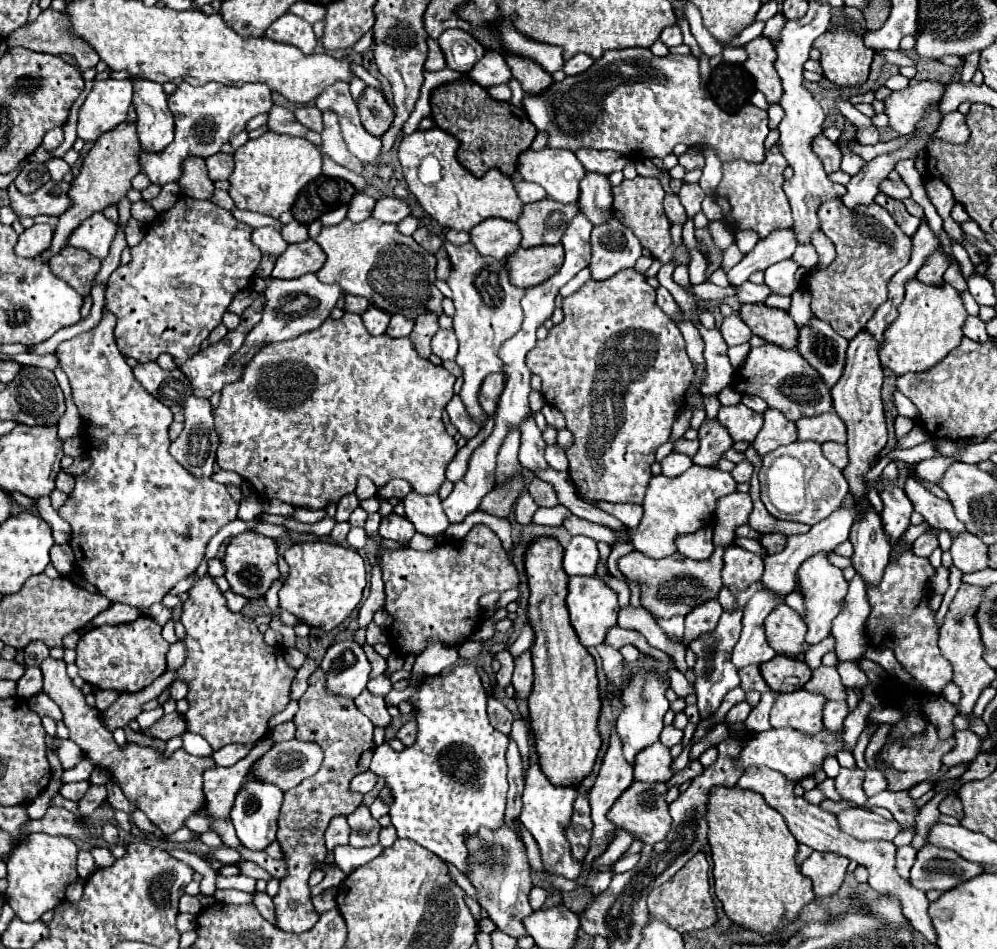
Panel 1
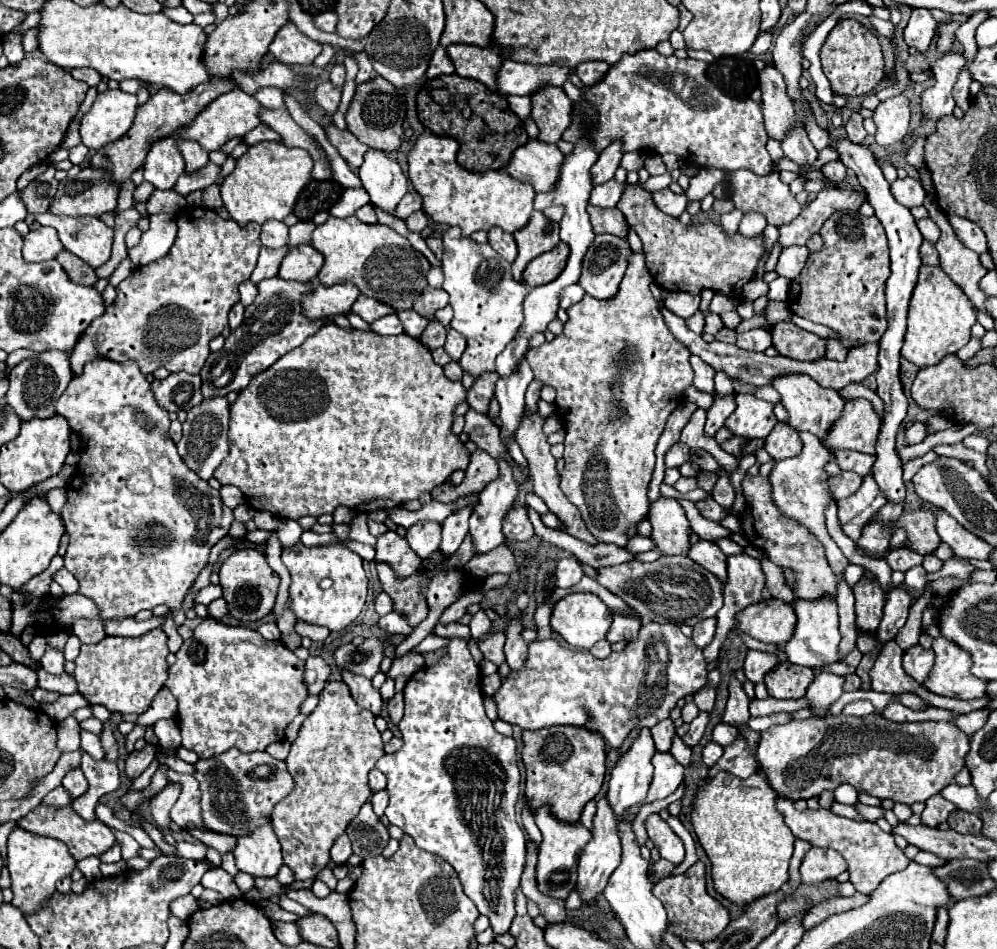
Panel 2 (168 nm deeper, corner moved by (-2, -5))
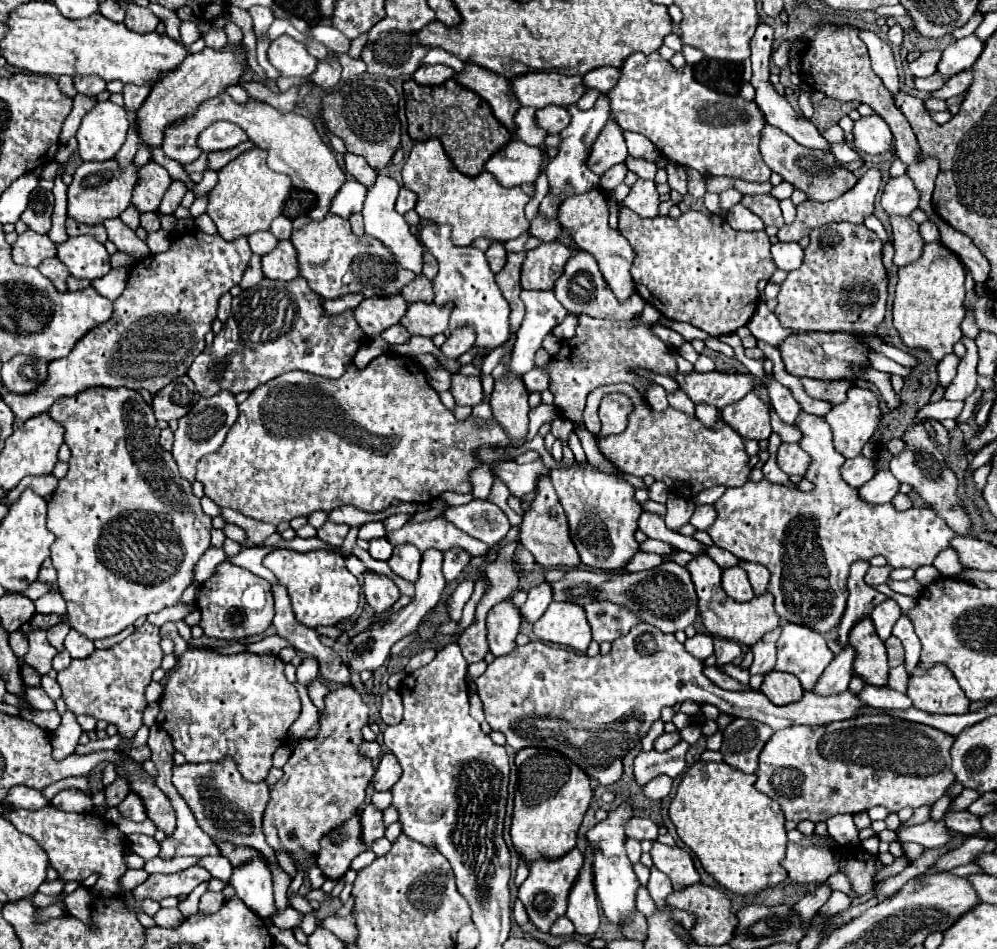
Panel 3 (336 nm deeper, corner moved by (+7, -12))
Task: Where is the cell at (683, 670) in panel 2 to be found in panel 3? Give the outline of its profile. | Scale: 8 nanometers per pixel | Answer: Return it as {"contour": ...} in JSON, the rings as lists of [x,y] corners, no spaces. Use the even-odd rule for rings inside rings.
{"contour":[[[642,622],[634,626],[624,638],[618,638],[612,642],[612,650],[602,656],[586,656],[578,654],[574,650],[564,648],[548,648],[542,642],[528,642],[526,646],[516,646],[510,654],[498,656],[492,664],[488,664],[486,672],[476,678],[478,696],[482,700],[482,708],[486,714],[486,722],[492,730],[498,730],[506,736],[508,744],[514,750],[520,748],[550,748],[566,758],[570,758],[576,766],[580,766],[592,780],[596,780],[600,786],[616,784],[622,778],[624,766],[622,760],[650,730],[652,722],[660,718],[660,710],[664,706],[674,706],[676,702],[694,700],[698,704],[714,704],[718,710],[728,712],[732,716],[744,716],[752,720],[762,720],[770,728],[780,730],[786,726],[796,724],[828,724],[838,720],[848,720],[862,714],[862,708],[866,706],[862,700],[858,700],[858,694],[846,690],[840,694],[830,696],[818,696],[812,692],[804,692],[802,700],[786,706],[776,708],[762,696],[762,692],[728,692],[712,684],[702,674],[702,662],[686,652],[684,644],[680,644],[674,634],[664,634],[658,628]]]}

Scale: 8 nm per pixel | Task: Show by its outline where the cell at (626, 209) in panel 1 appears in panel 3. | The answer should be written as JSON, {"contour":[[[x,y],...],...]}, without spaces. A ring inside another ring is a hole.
{"contour":[[[622,206],[618,230],[636,254],[630,270],[636,292],[664,318],[688,322],[714,338],[734,334],[750,322],[758,306],[756,286],[760,280],[768,282],[776,270],[764,230],[732,230],[716,214],[688,210],[680,218],[640,218]]]}

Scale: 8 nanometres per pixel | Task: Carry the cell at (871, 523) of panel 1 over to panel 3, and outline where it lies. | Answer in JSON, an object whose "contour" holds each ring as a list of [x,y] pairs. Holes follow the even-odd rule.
{"contour":[[[870,618],[860,620],[852,632],[850,642],[858,650],[858,656],[854,660],[854,672],[866,680],[866,684],[872,686],[886,686],[888,684],[888,656],[886,646],[878,638],[874,624]]]}

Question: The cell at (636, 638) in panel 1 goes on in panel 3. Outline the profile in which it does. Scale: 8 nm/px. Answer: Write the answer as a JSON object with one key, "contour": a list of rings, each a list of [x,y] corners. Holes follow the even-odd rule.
{"contour":[[[612,602],[586,604],[584,612],[586,612],[588,624],[592,628],[596,642],[614,642],[616,638],[626,636],[632,626],[642,622],[628,608],[622,608]]]}

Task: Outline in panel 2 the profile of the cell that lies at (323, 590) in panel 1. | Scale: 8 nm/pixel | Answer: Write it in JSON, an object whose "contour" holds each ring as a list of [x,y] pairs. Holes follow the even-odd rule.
{"contour":[[[297,543],[283,551],[283,563],[291,573],[291,611],[299,621],[323,625],[329,631],[341,631],[357,619],[367,597],[367,575],[361,557],[349,551],[343,543],[325,547],[305,547]]]}

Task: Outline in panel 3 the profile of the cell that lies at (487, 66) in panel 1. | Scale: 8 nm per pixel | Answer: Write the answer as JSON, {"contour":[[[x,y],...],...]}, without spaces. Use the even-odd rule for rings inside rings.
{"contour":[[[528,72],[526,76],[516,76],[510,84],[518,102],[534,108],[546,108],[550,104],[570,106],[586,92],[582,76],[566,76],[560,72]]]}

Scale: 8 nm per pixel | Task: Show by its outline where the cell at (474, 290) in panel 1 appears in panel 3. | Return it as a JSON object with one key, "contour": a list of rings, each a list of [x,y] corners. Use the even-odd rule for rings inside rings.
{"contour":[[[426,224],[420,230],[420,240],[428,248],[428,252],[438,260],[440,272],[434,278],[436,304],[454,302],[454,310],[450,314],[450,328],[458,328],[462,324],[472,324],[476,328],[476,346],[484,346],[494,350],[510,338],[508,332],[508,316],[510,308],[506,306],[504,296],[495,280],[495,274],[490,270],[485,253],[474,246],[454,246],[450,240],[448,224]]]}

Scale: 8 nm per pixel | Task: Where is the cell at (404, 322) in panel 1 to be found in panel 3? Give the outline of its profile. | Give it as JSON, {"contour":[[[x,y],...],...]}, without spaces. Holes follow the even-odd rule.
{"contour":[[[414,302],[410,304],[406,316],[402,318],[402,326],[406,326],[406,330],[412,336],[436,336],[444,330],[448,330],[448,318],[450,318],[452,306],[436,306],[426,304],[426,302]]]}

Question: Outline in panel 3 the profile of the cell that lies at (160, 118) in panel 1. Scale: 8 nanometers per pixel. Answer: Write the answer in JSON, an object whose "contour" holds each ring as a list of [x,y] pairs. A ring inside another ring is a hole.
{"contour":[[[148,162],[146,166],[142,166],[142,180],[140,180],[138,188],[134,188],[132,206],[140,214],[156,212],[158,204],[170,184],[172,184],[170,174],[156,162]]]}

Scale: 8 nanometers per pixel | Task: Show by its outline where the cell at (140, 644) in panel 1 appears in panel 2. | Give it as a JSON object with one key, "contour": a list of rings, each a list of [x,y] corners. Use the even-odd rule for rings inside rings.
{"contour":[[[153,629],[141,637],[105,637],[95,645],[81,645],[73,677],[79,693],[83,693],[91,705],[101,703],[109,711],[141,713],[149,709],[167,679],[167,655],[167,635],[161,629]]]}

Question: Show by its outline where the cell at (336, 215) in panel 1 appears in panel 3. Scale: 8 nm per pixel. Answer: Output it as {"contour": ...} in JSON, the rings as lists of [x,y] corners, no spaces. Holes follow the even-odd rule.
{"contour":[[[346,180],[346,184],[340,188],[336,198],[332,200],[330,212],[342,218],[350,218],[352,214],[362,210],[362,204],[366,200],[366,186],[358,184],[356,180]]]}

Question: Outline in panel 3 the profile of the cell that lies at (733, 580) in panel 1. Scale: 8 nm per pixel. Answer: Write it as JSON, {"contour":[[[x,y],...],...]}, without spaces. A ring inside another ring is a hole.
{"contour":[[[740,566],[726,568],[722,572],[722,588],[736,602],[748,602],[748,600],[754,598],[754,592],[752,592],[750,580],[748,580],[748,574]]]}

